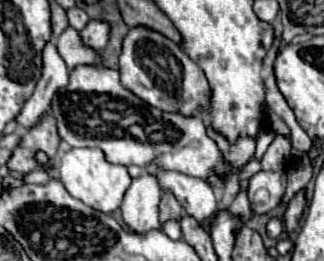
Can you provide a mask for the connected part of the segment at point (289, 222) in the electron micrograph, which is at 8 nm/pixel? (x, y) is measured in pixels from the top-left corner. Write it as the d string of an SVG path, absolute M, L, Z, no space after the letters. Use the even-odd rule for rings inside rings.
M300 189L288 203L286 207L286 213L284 213L284 227L288 233L292 233L296 227L298 227L298 221L304 213L304 207L306 207L306 191Z

